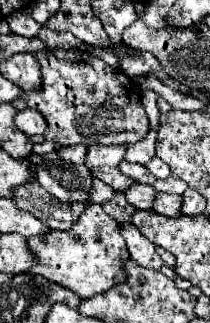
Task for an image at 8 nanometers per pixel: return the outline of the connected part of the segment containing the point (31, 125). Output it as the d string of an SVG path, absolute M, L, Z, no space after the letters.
M23 110L17 114L17 126L33 136L33 134L43 134L45 132L45 118L41 118L41 114L37 114L37 110Z

